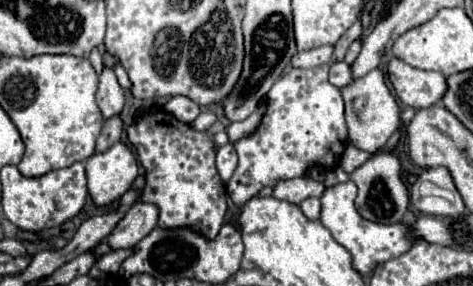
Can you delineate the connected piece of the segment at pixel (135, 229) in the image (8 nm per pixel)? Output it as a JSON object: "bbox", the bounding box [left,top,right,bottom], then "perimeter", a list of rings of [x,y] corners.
{"bbox":[108,202,158,248],"perimeter":[[[136,202],[128,214],[122,218],[122,222],[114,228],[114,234],[110,234],[108,244],[110,248],[132,248],[136,246],[150,230],[158,224],[158,206],[148,202]]]}

